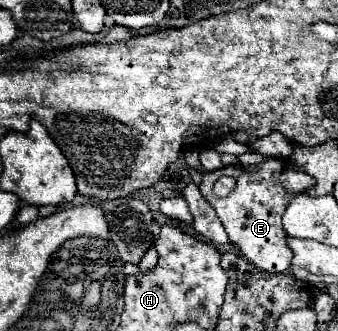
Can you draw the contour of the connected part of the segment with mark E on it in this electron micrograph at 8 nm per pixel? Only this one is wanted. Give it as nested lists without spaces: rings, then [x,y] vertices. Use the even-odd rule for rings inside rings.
[[[266,159],[264,163],[256,165],[228,165],[218,171],[204,173],[200,183],[202,195],[218,213],[230,241],[252,265],[268,273],[284,273],[290,267],[292,251],[288,251],[288,235],[282,227],[282,215],[288,203],[296,195],[306,193],[308,187],[312,187],[312,177],[304,175],[304,171],[296,171],[290,159]],[[224,175],[236,179],[236,189],[228,197],[218,199],[212,193],[212,185]]]

